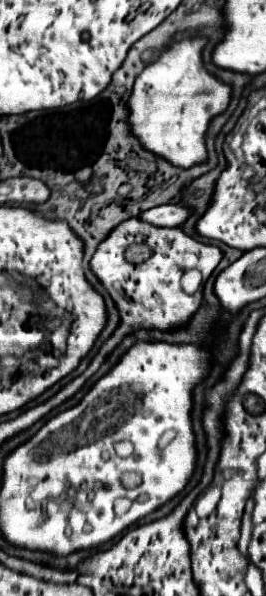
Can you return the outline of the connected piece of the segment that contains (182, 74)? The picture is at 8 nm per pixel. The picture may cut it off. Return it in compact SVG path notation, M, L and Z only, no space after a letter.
M185 39L173 43L157 61L147 65L135 79L129 97L129 125L141 145L155 155L179 167L191 167L205 161L205 131L213 115L229 105L229 85L211 77L201 63L201 49L205 41Z

